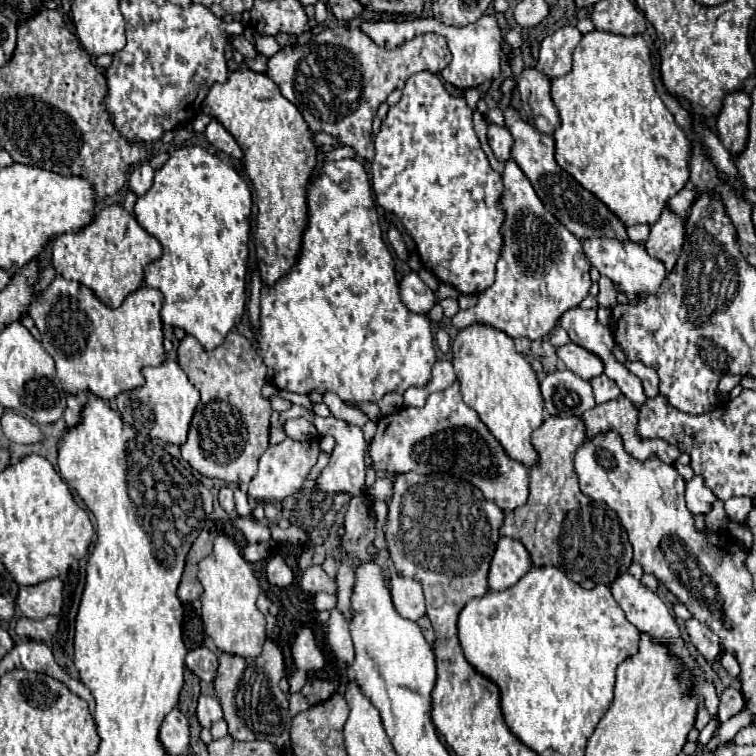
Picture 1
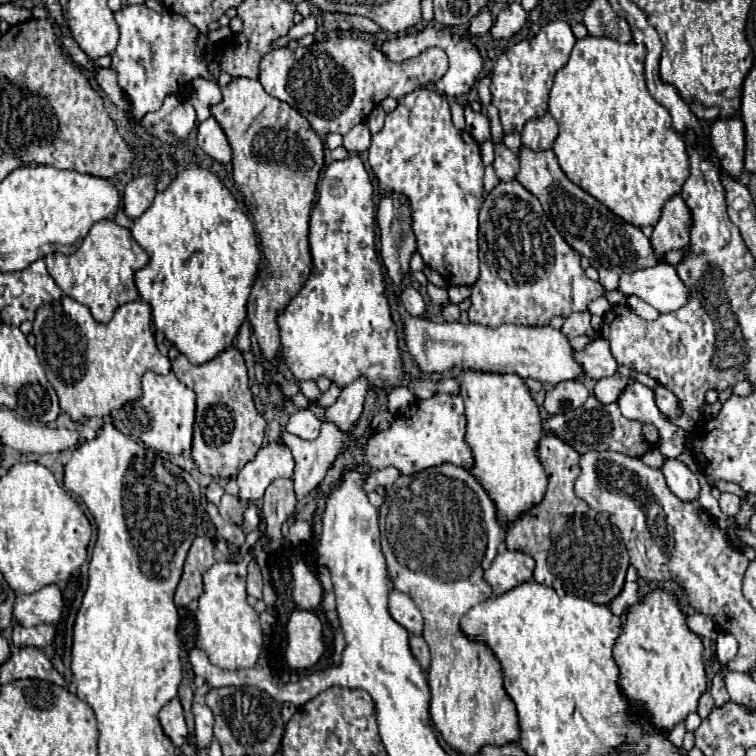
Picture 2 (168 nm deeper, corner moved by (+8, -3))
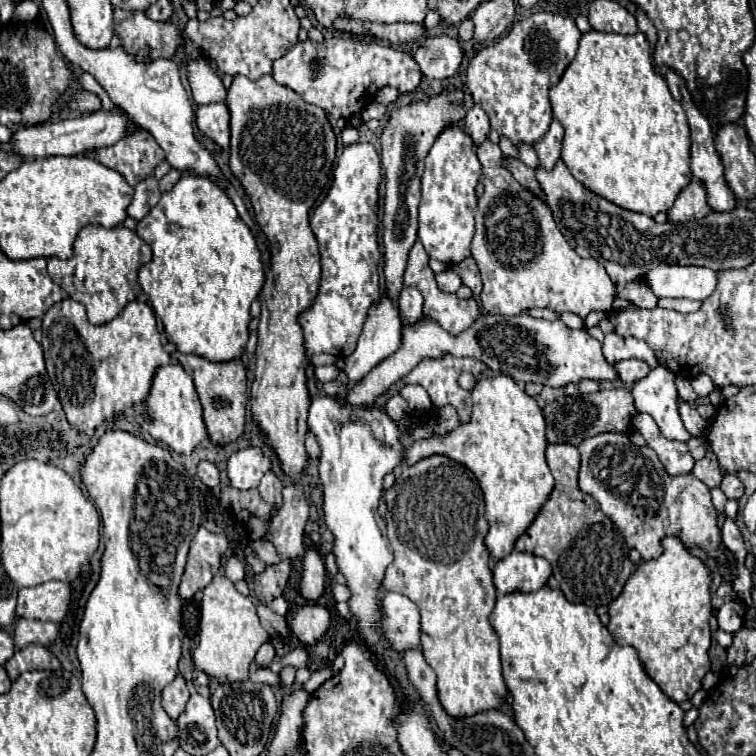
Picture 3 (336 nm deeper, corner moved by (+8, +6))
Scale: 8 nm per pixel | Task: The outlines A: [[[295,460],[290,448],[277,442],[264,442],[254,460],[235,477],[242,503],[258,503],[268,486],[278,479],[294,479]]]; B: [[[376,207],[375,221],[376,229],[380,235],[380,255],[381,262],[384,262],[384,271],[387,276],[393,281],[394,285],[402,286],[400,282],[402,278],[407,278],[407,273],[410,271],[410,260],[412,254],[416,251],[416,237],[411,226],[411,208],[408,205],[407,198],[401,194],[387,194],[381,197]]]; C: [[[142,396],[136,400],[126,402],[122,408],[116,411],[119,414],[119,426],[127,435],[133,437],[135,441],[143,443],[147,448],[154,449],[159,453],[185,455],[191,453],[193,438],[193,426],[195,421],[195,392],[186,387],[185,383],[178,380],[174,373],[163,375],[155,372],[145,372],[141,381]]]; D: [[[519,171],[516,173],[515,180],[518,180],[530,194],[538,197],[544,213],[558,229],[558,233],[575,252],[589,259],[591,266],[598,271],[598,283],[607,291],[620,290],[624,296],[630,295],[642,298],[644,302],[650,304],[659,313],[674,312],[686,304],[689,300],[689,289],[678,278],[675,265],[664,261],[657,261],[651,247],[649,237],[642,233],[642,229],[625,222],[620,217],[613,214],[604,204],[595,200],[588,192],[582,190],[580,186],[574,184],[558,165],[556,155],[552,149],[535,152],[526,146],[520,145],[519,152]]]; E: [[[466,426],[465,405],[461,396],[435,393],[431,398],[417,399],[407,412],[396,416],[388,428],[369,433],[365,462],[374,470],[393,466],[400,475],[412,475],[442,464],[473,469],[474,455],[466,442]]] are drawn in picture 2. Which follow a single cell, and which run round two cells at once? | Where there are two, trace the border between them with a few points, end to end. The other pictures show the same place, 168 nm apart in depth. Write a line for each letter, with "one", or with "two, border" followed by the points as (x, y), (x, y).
A: one
B: one
C: one
D: two, border (657, 262), (632, 271), (625, 271), (618, 278), (617, 288)
E: one

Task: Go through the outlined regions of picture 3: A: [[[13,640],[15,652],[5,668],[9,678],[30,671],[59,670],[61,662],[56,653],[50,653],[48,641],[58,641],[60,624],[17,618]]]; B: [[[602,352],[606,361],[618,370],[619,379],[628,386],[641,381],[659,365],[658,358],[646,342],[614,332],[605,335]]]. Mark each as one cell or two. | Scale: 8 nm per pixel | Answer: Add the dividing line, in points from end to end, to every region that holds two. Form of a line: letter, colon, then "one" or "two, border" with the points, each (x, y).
A: two, border (49, 647), (31, 643), (15, 650)
B: two, border (613, 363), (627, 358), (639, 358), (651, 368)

